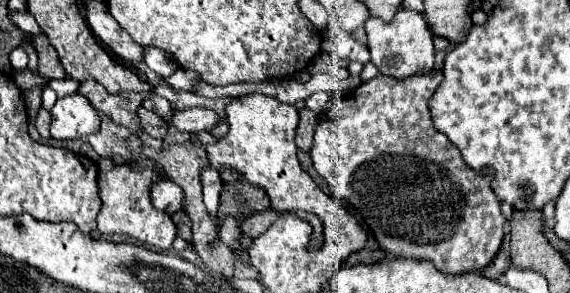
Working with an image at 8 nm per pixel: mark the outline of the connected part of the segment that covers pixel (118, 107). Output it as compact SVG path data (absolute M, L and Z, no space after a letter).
M87 79L85 83L81 83L79 93L85 95L97 111L111 117L117 125L127 127L135 135L141 131L137 109L143 105L143 99L147 99L151 93L115 93L113 95L93 79Z

